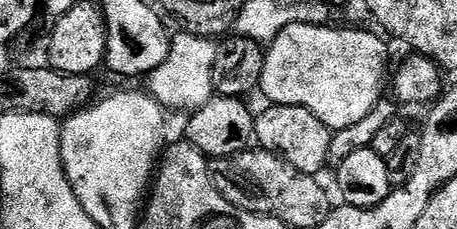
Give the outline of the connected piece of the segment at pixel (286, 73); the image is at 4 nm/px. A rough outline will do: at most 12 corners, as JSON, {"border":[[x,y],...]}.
{"border":[[284,26],[260,92],[331,133],[383,99],[377,31]]}

